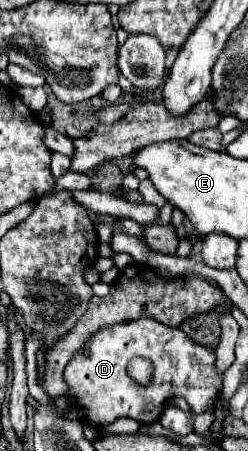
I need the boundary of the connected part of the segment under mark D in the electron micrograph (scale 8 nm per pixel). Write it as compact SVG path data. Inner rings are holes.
M139 318L127 324L117 324L97 330L87 338L85 346L73 354L65 372L69 386L67 398L93 428L113 424L117 418L133 418L141 424L155 422L167 400L175 394L183 396L195 414L201 414L209 404L215 404L221 390L221 374L215 370L215 352L195 344L183 330L165 326L153 318ZM135 356L147 358L155 366L151 384L141 386L127 374L127 362Z

